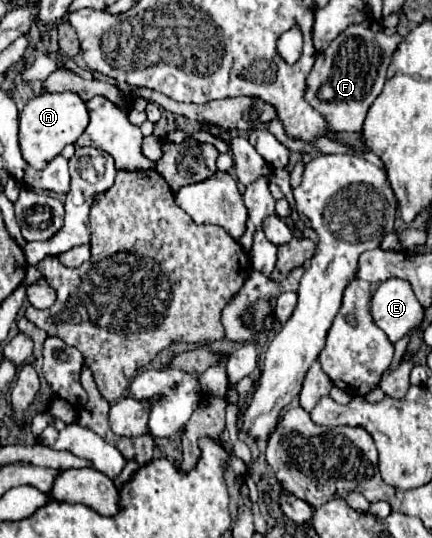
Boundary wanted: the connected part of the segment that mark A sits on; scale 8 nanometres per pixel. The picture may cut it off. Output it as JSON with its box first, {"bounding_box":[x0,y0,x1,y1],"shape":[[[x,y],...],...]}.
{"bounding_box":[20,92,88,170],"shape":[[[46,92],[38,98],[32,98],[20,114],[20,148],[24,160],[32,168],[42,170],[52,158],[56,158],[64,150],[64,146],[74,144],[78,136],[86,130],[86,126],[88,126],[88,110],[78,94]]]}

